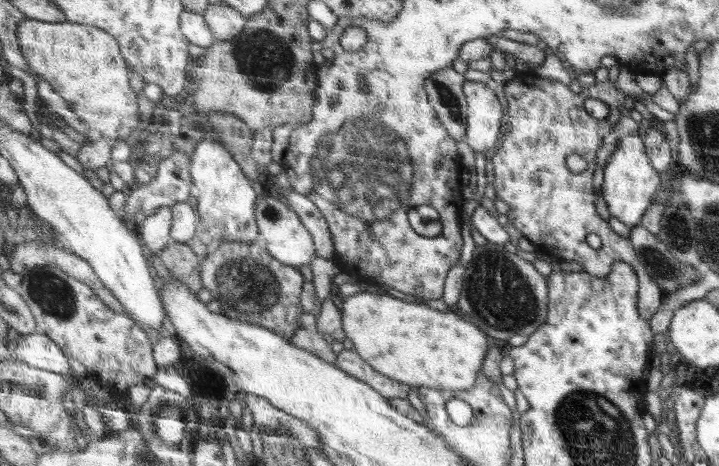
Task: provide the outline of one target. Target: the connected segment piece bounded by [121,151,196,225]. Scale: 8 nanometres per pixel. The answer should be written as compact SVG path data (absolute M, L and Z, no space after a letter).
M180 151L172 158L164 160L160 166L159 174L151 183L139 185L129 194L125 208L121 212L125 216L126 223L137 225L142 217L154 214L159 208L166 205L174 207L180 202L188 201L191 195L196 194L195 181L191 174L192 161L193 157L180 153Z

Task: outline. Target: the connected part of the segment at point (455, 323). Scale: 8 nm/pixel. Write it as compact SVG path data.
M362 291L344 297L342 330L355 350L378 372L409 384L465 391L477 382L477 374L490 350L491 338L458 311L438 311L424 304L412 304L388 293Z

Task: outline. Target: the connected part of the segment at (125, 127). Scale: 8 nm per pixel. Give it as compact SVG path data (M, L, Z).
M28 18L20 22L18 38L22 44L22 52L30 64L31 72L38 73L46 79L69 104L78 117L89 123L91 128L99 130L103 136L115 141L126 140L132 132L138 130L142 124L142 110L136 90L132 88L131 70L122 54L120 42L110 32L98 26L79 24L79 22L51 23Z

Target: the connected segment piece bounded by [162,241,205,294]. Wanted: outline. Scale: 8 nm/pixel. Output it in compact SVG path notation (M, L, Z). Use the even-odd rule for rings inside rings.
M174 241L165 248L162 256L173 275L185 282L194 294L204 290L202 258L192 250L191 244Z

